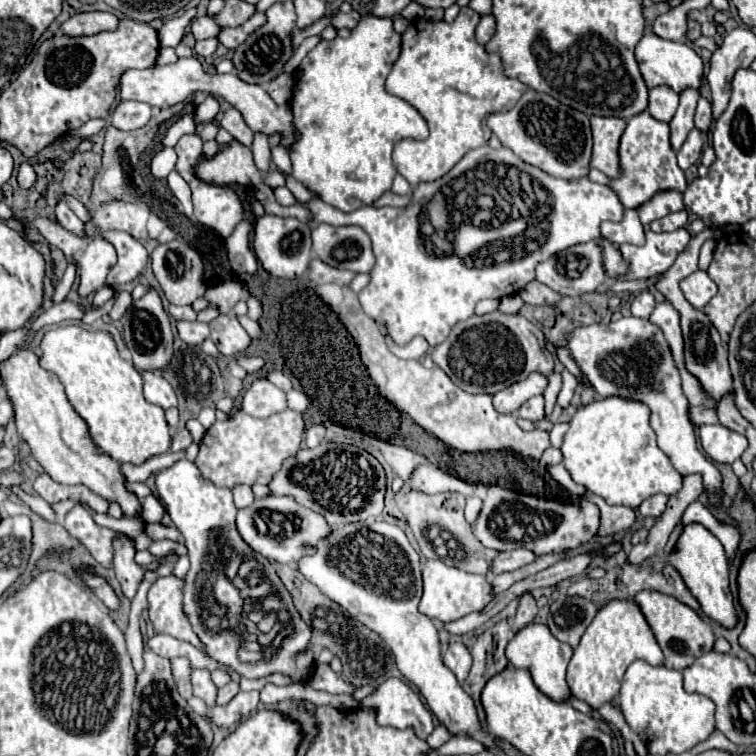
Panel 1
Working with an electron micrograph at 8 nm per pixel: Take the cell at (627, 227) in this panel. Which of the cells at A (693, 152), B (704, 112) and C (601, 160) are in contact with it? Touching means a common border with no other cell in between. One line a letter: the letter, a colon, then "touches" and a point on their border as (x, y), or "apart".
A: apart
B: apart
C: apart

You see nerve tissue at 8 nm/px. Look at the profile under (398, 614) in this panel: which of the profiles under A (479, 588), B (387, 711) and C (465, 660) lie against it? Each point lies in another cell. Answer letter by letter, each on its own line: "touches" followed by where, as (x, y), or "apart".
A: touches (421, 596)
B: touches (420, 696)
C: touches (450, 669)

